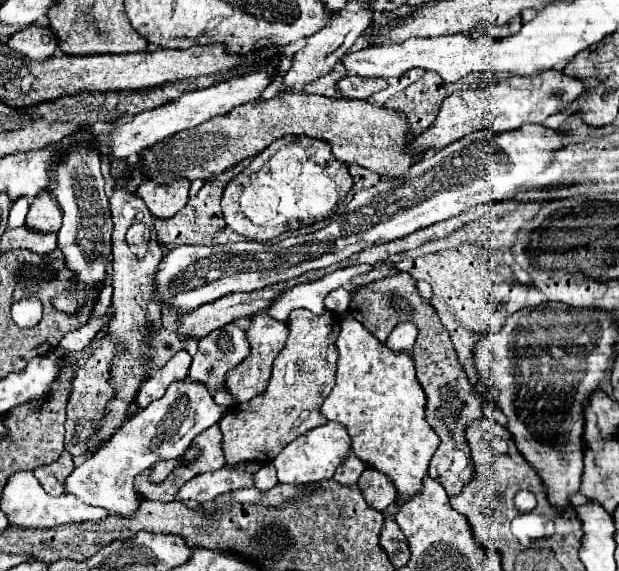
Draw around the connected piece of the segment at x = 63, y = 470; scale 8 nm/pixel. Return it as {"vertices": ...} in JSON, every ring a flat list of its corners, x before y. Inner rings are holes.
{"vertices":[[61,454,59,460,47,464,47,466,39,466,33,470,35,478,39,480,39,484,43,486,43,490,51,496,61,496,63,494,63,482,65,478,71,474,71,470,75,468,73,464,73,456,71,454]]}

